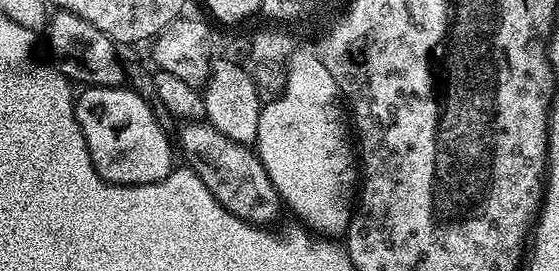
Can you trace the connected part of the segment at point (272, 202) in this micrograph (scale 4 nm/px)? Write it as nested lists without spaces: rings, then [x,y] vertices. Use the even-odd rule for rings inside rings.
[[[189,121],[181,131],[181,147],[188,168],[205,183],[214,198],[231,214],[263,227],[275,220],[281,202],[258,154],[250,147],[222,135],[206,121]]]

